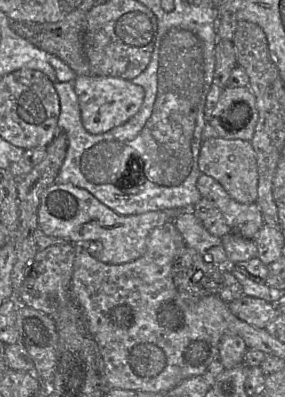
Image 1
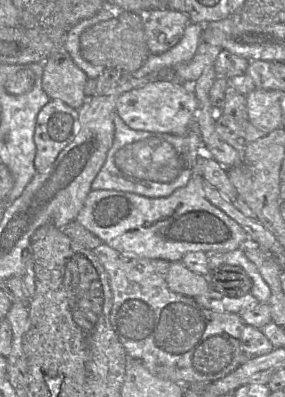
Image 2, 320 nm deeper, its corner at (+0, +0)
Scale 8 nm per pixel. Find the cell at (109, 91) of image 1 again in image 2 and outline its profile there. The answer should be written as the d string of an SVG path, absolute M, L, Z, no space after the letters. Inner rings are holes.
M157 79L123 93L116 102L116 113L134 130L185 135L196 122L198 100L191 86L174 79Z

